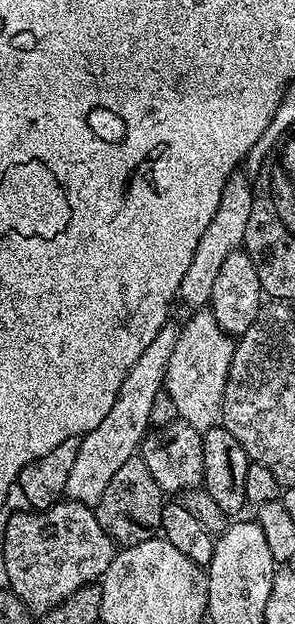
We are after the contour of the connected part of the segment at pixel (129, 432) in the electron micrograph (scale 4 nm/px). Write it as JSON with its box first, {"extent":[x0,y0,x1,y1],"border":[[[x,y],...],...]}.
{"extent":[67,321,181,505],"border":[[[168,321],[149,341],[149,349],[137,357],[133,369],[125,373],[125,381],[121,381],[121,389],[117,393],[117,401],[113,401],[113,409],[105,413],[105,421],[97,425],[89,434],[79,439],[77,449],[77,462],[74,463],[69,473],[67,482],[68,499],[78,499],[88,505],[94,505],[101,501],[101,493],[109,486],[113,473],[129,461],[140,450],[141,444],[151,427],[149,413],[153,409],[153,400],[164,390],[163,382],[165,373],[169,369],[169,357],[173,357],[173,349],[177,349],[177,337],[181,327],[175,321]]]}

